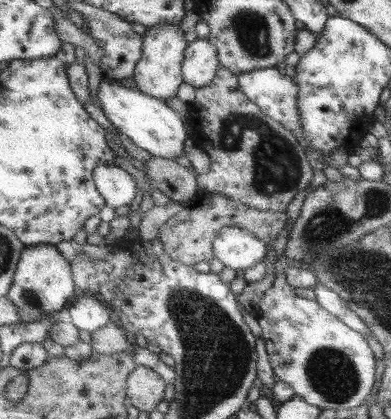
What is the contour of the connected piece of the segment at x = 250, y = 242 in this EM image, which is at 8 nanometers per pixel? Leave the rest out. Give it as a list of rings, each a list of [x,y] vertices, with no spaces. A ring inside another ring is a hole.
[[[238,226],[222,228],[212,244],[214,256],[238,274],[256,267],[269,249],[265,240]]]

